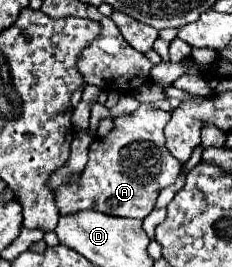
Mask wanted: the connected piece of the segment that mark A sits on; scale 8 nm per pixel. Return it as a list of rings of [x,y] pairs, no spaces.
[[[142,103],[134,113],[114,119],[114,129],[90,145],[82,183],[68,183],[56,189],[56,203],[62,215],[78,211],[100,211],[114,217],[144,219],[156,203],[158,193],[172,185],[182,165],[164,147],[164,125],[170,113],[156,109],[152,103]]]

